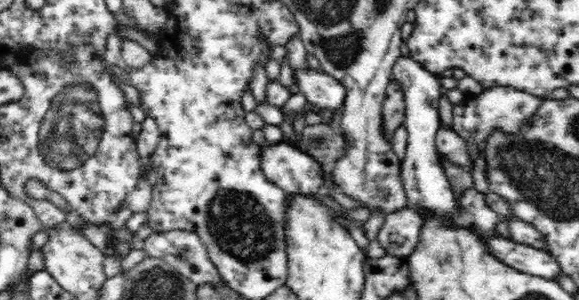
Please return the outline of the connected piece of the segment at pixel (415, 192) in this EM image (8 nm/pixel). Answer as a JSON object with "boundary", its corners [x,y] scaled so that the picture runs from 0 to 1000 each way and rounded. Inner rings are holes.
{"boundary":[[[691,180],[677,217],[677,263],[687,273],[698,317],[699,400],[705,440],[703,500],[691,540],[691,603],[701,663],[720,687],[736,720],[756,727],[763,740],[781,740],[800,703],[789,650],[769,573],[767,537],[753,493],[753,447],[760,430],[758,340],[767,313],[758,257],[737,233],[710,183]]]}

